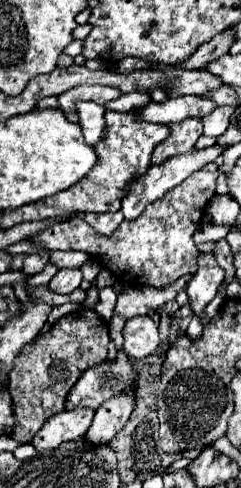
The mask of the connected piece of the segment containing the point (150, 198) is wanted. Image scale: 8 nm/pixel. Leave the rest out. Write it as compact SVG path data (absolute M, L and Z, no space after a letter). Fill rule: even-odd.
M213 145L213 147L207 147L207 149L199 149L199 151L189 151L189 153L181 155L181 157L171 157L169 161L165 161L165 165L157 165L157 167L153 165L145 175L141 175L137 181L133 181L133 185L129 185L129 193L125 195L125 201L121 203L121 213L129 221L137 219L145 211L147 205L151 205L153 201L165 197L175 185L183 183L191 173L199 171L203 165L215 161L223 151L225 149L217 149L217 145Z

